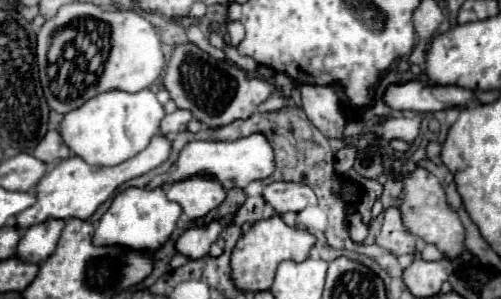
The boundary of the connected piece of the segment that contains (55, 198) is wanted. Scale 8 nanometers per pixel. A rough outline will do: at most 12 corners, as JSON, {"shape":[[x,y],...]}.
{"shape":[[172,141],[114,167],[60,159],[36,185],[20,229],[50,217],[88,219],[122,183],[162,165]]}

